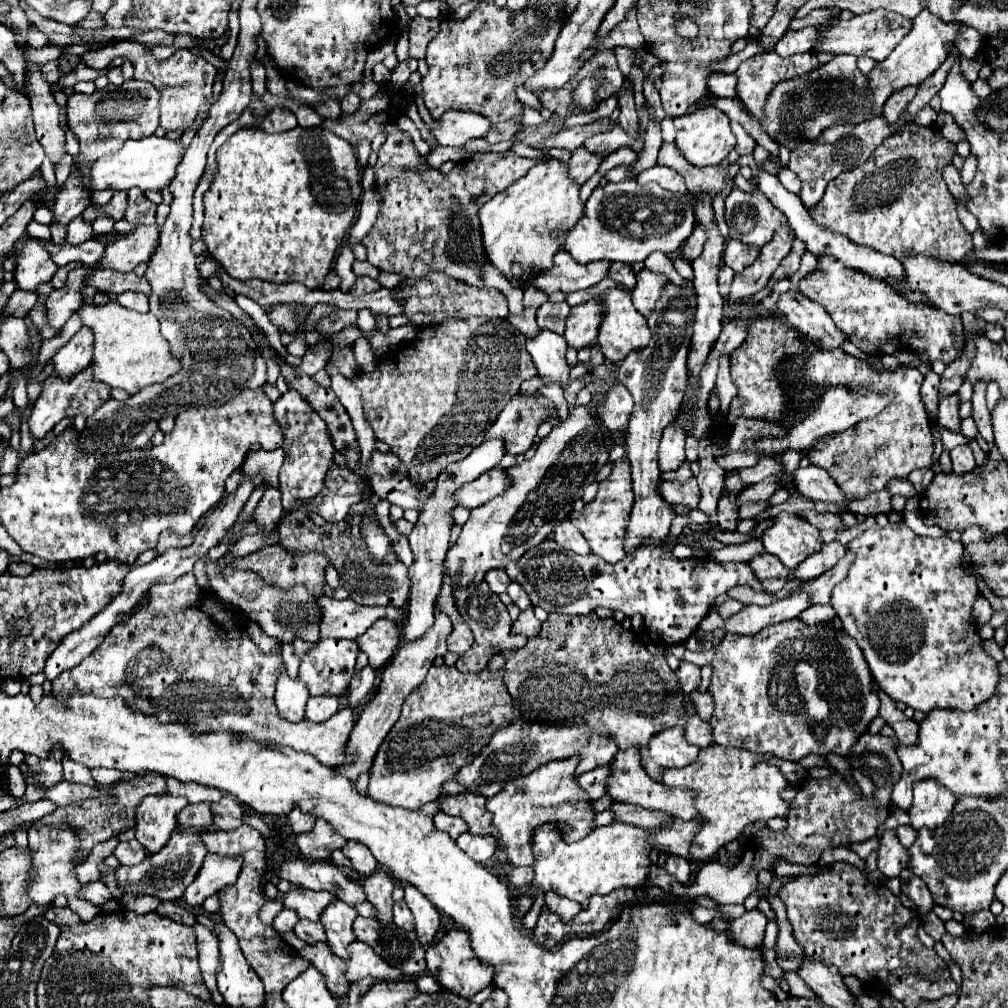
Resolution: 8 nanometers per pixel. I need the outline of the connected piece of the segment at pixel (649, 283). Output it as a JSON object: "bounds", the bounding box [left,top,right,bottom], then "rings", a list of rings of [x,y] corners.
{"bounds":[631,268,667,314],"rings":[[[643,268],[639,274],[637,274],[637,286],[635,290],[631,292],[633,296],[633,304],[635,308],[641,312],[641,314],[649,314],[651,308],[655,306],[655,298],[659,298],[663,286],[665,286],[667,278],[663,274],[655,274],[655,272],[649,272],[647,268]]]}

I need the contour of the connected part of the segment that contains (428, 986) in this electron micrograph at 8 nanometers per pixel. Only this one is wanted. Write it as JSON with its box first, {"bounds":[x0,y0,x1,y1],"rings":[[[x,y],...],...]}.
{"bounds":[415,972,442,994],"rings":[[[425,972],[420,976],[415,980],[415,983],[419,991],[428,994],[436,994],[437,992],[440,992],[442,990],[441,985],[437,982],[437,980],[435,980],[434,976],[432,976],[429,972]]]}

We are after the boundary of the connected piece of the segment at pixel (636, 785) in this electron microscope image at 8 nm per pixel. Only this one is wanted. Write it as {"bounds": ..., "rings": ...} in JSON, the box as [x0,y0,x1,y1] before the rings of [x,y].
{"bounds":[607,748,697,820],"rings":[[[627,748],[627,750],[619,750],[613,760],[609,762],[609,776],[607,776],[607,794],[615,800],[615,802],[627,802],[627,804],[639,804],[647,810],[659,810],[659,812],[667,812],[671,816],[677,818],[685,818],[691,820],[697,816],[697,810],[693,806],[693,792],[691,790],[681,790],[681,788],[667,788],[661,782],[651,780],[641,762],[639,762],[639,750],[637,748]]]}

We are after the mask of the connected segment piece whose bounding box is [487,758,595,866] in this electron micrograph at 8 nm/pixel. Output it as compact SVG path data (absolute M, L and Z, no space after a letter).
M577 758L557 760L539 766L539 770L515 778L515 782L507 782L499 794L487 800L487 810L493 814L493 826L497 830L497 844L507 852L511 866L531 866L531 832L541 824L555 824L563 840L581 840L593 828L593 810L589 806L587 794L575 784L573 772L577 766Z

